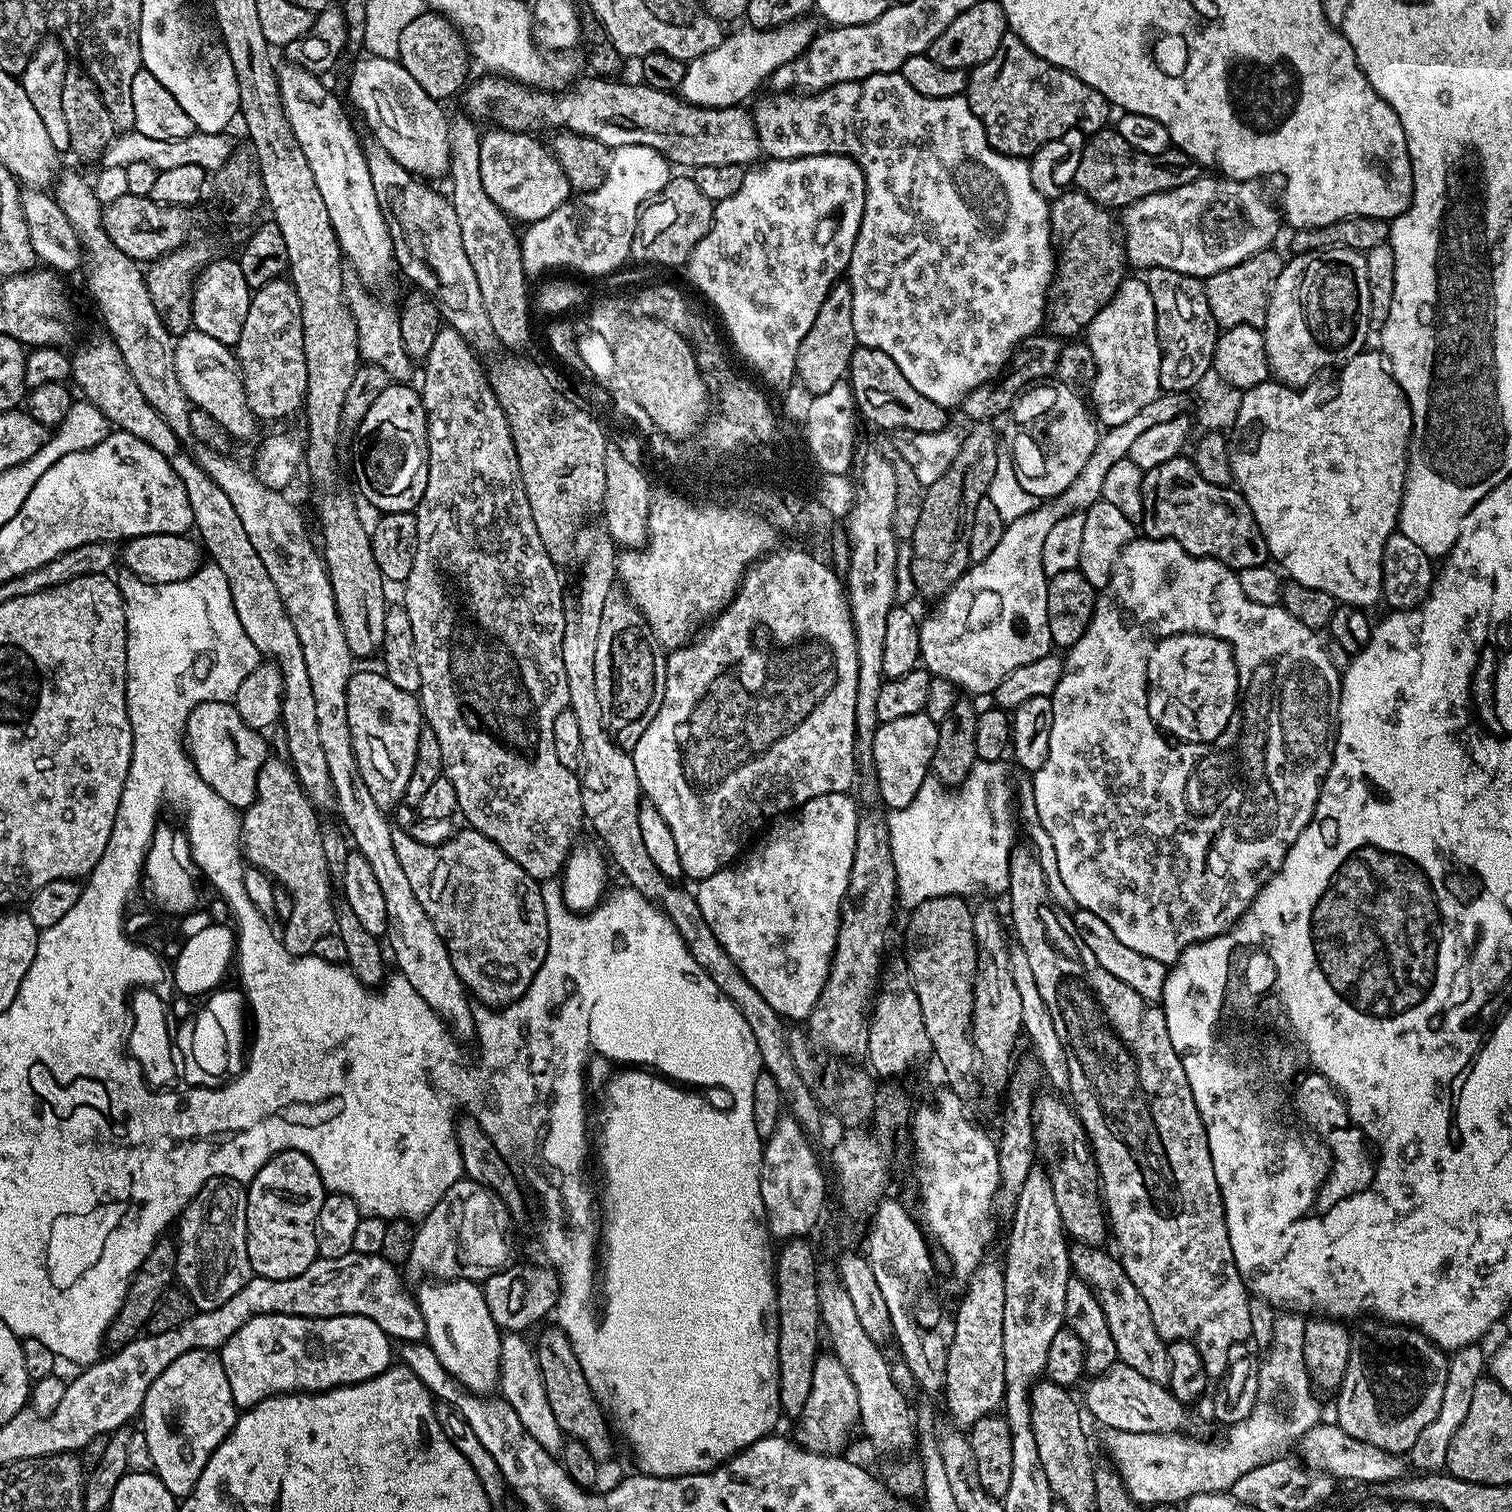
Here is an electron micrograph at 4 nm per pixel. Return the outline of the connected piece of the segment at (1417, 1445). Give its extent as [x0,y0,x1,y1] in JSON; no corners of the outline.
[1410,1343,1486,1473]

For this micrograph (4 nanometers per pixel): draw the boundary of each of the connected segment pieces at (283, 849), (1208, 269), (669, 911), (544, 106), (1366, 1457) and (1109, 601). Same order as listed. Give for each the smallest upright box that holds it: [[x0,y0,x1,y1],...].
[[242,758,336,956],[1122,174,1282,278],[562,526,822,1134],[463,74,761,170],[1298,1422,1406,1486],[1031,538,1342,966]]

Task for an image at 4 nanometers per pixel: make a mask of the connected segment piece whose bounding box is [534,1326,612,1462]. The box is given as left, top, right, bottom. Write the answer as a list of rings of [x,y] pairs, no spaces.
[[[550,1326],[542,1329],[540,1337],[534,1340],[534,1351],[542,1382],[546,1386],[546,1398],[550,1401],[550,1410],[554,1410],[554,1418],[558,1418],[558,1426],[564,1431],[565,1437],[582,1442],[582,1446],[586,1446],[586,1450],[590,1450],[598,1462],[604,1462],[612,1452],[612,1440],[604,1412],[592,1389],[593,1381],[586,1379],[583,1374],[577,1355],[571,1350],[570,1340],[563,1330]]]

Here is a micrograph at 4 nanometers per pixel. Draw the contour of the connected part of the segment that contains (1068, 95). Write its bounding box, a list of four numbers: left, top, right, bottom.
[966,34,1110,158]

